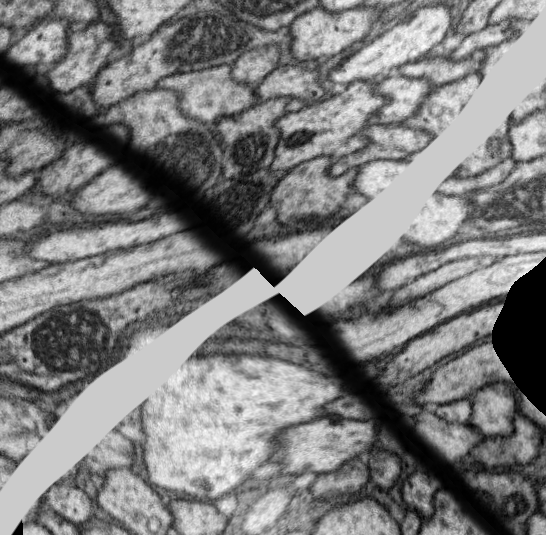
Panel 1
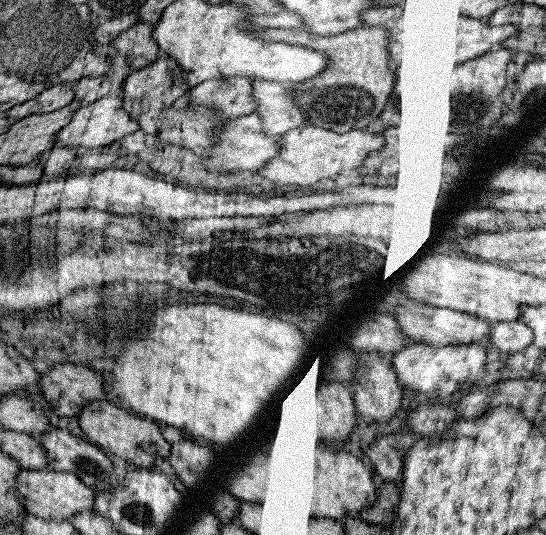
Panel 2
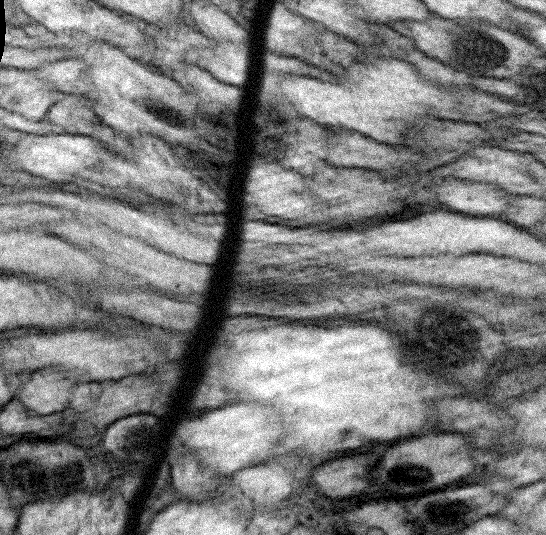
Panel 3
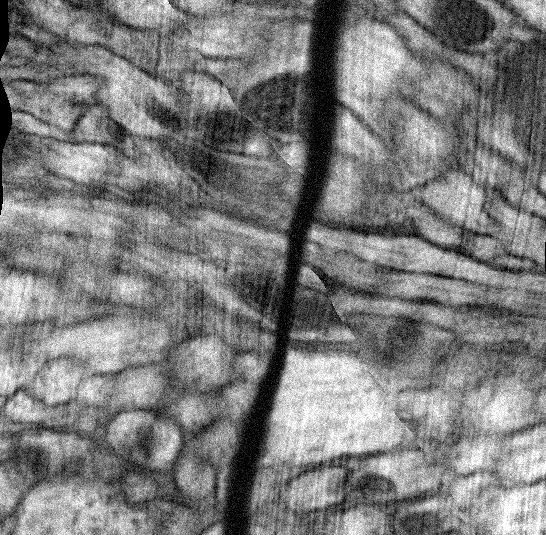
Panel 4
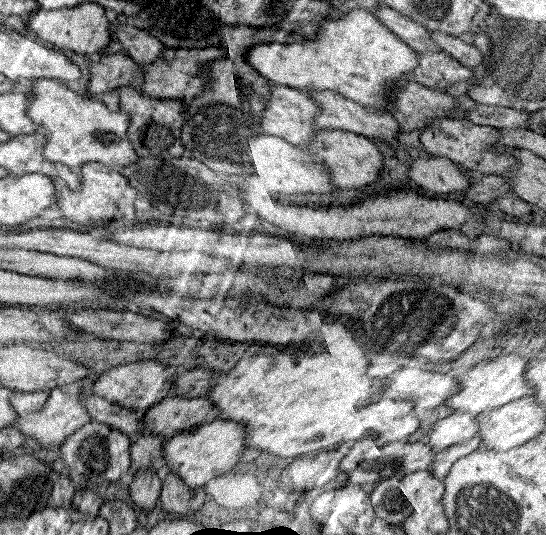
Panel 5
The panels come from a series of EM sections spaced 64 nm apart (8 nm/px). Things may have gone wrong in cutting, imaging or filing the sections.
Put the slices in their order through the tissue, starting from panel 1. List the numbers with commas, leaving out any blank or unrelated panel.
1, 5, 3, 4, 2

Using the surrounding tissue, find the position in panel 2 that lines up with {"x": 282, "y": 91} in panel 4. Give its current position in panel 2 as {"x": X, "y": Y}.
{"x": 352, "y": 95}

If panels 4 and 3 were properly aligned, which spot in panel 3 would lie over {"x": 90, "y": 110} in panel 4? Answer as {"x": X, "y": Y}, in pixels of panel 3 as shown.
{"x": 63, "y": 98}

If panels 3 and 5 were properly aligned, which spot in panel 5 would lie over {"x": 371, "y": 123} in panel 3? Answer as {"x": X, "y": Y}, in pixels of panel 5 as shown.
{"x": 336, "y": 78}

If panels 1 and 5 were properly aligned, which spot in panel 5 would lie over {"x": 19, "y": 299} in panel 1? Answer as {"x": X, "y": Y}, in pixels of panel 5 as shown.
{"x": 460, "y": 265}

